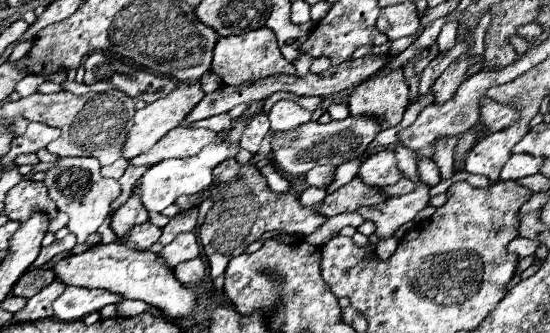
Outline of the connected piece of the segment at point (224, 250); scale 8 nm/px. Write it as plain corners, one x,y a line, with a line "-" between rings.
235,158
221,162
215,170
217,186
213,190
215,206
209,210
203,226
199,228
199,240
205,248
209,260
209,276
217,278
225,272
229,258
243,254
245,248
261,238
265,232
285,232
285,234
311,234
327,218
303,208
293,194
277,194
269,190
267,180
261,176
257,166
239,164

